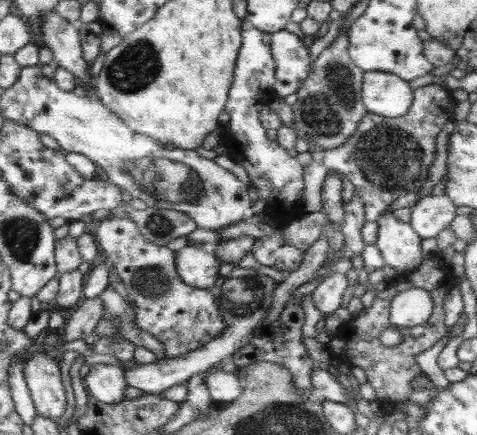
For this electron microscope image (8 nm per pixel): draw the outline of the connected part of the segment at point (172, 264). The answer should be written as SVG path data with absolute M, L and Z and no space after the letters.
M110 216L102 221L97 230L97 238L105 250L108 263L116 265L116 270L129 291L130 298L136 307L137 324L140 329L151 332L167 348L169 358L183 356L211 343L216 336L222 335L227 324L222 318L217 300L208 289L194 288L180 276L177 252L169 245L161 246L150 242L140 230L134 219Z

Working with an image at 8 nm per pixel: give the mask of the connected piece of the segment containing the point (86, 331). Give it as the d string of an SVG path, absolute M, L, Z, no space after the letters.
M102 297L86 298L76 312L67 316L64 342L69 343L90 336L106 314L106 301Z

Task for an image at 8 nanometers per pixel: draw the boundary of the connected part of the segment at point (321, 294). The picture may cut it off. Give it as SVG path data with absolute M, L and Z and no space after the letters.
M334 272L326 275L311 292L313 303L323 314L334 314L334 311L341 307L342 298L344 298L348 286L350 286L350 282L346 273Z

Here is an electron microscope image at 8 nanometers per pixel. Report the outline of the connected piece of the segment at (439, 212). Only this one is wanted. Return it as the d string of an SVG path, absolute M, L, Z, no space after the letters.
M427 195L411 208L412 228L421 239L434 238L440 231L450 227L456 216L457 206L448 195Z

